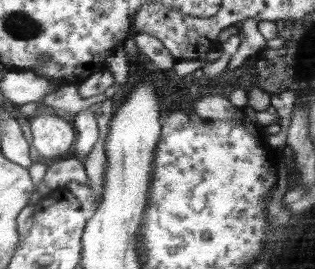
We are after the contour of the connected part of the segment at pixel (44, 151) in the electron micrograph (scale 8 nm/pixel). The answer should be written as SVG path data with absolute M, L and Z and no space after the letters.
M61 114L34 116L27 122L33 136L32 145L39 157L46 162L64 155L72 147L74 139L77 139L72 125L64 121Z

